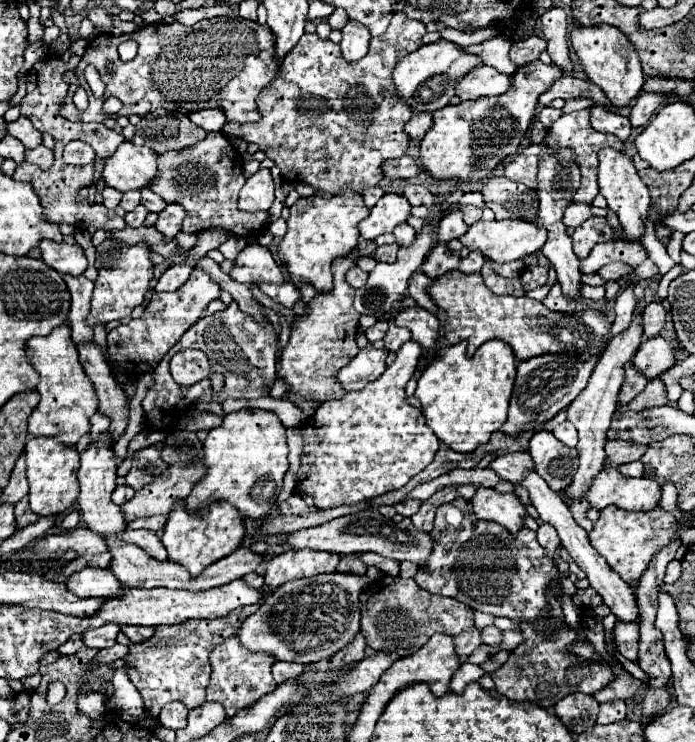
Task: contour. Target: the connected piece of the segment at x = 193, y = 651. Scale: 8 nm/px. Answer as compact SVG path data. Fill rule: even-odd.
M236 609L234 613L220 619L188 619L170 627L156 627L154 635L146 639L146 643L130 645L130 651L124 659L124 669L128 679L140 691L144 699L144 707L148 713L158 715L166 703L182 701L188 709L202 705L204 691L210 679L210 663L208 653L228 637L238 635L238 627L242 619L252 615L254 609Z

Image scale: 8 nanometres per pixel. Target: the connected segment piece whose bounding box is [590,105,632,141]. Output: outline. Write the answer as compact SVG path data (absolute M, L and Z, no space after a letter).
M596 105L596 107L590 107L590 123L594 125L596 131L602 131L602 133L612 133L616 135L618 139L626 141L632 127L630 127L630 121L628 117L622 117L618 113L610 113L608 109L604 109L602 105Z

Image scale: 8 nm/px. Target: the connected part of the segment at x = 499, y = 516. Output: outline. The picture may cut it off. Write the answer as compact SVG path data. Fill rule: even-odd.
M486 487L476 491L472 505L478 519L494 521L512 535L516 535L524 527L524 517L528 515L526 507L514 493L498 493Z

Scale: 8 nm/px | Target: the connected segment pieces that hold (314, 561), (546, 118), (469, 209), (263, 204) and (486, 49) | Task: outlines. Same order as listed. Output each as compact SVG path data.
M300 549L300 551L286 551L276 555L266 565L266 585L280 587L288 581L302 579L302 577L316 577L320 573L334 573L338 567L340 555L314 551L314 549Z
M544 107L542 111L540 111L540 121L542 121L542 125L544 127L550 127L558 117L562 115L562 109L552 109L552 107Z
M474 205L462 207L462 213L464 213L464 221L466 221L468 225L474 225L476 221L482 219L482 209L480 209L480 207L474 207Z
M268 169L256 171L246 185L240 191L238 209L256 213L256 211L268 211L274 201L274 181Z
M496 35L494 39L486 41L486 43L480 43L480 45L468 45L468 47L462 47L466 53L474 53L480 57L480 61L484 65L490 65L494 67L498 73L504 73L504 75L514 75L514 71L518 69L510 57L508 57L508 51L510 51L510 39L502 37L502 35Z

